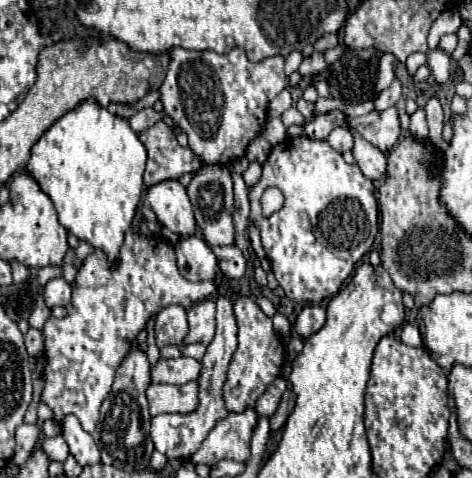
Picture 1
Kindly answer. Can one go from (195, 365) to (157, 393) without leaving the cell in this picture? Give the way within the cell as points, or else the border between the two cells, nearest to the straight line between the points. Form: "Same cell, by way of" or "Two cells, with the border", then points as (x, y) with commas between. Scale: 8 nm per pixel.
Two cells, with the border (151, 383), (164, 383), (181, 386), (182, 384), (186, 384), (186, 382), (198, 381)

